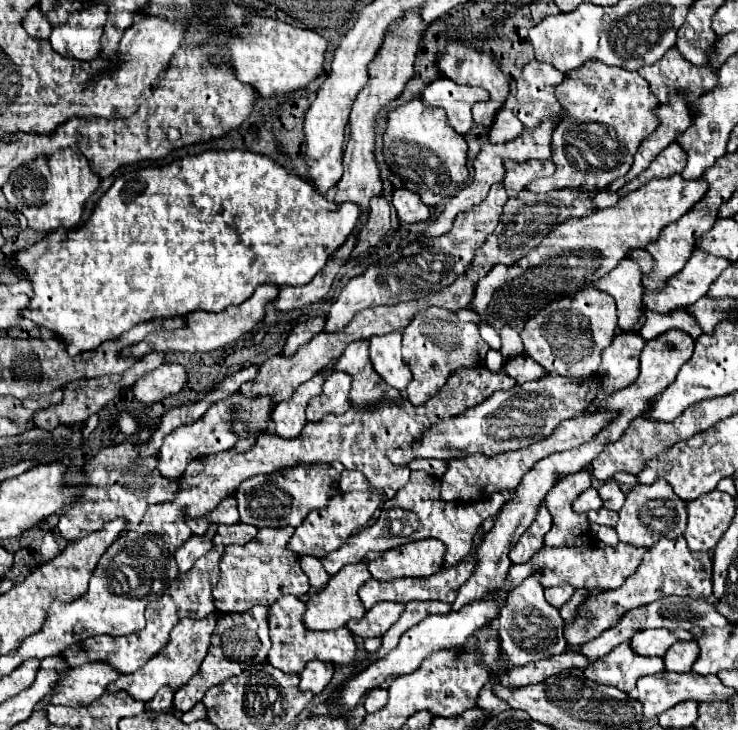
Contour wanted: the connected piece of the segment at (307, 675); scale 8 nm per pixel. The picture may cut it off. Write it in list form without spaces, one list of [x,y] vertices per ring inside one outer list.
[[[319,659],[309,661],[307,667],[301,673],[299,687],[303,691],[313,691],[317,695],[329,685],[329,681],[333,677],[333,671],[335,671],[333,663],[325,663],[325,661],[319,661]]]

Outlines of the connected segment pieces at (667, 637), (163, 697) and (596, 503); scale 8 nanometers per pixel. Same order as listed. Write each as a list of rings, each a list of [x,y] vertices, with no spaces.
[[[647,629],[647,631],[639,631],[633,639],[633,651],[637,651],[639,655],[657,655],[663,657],[667,653],[667,649],[677,643],[677,641],[693,641],[695,637],[685,631],[685,629]]]
[[[163,687],[161,691],[157,691],[157,695],[149,703],[145,703],[145,707],[151,709],[151,711],[161,711],[161,713],[169,711],[169,713],[173,713],[173,693],[167,687]]]
[[[593,487],[583,491],[577,497],[577,501],[573,503],[573,511],[577,511],[577,513],[587,513],[587,511],[593,511],[593,509],[599,509],[599,507],[603,507],[603,501]]]

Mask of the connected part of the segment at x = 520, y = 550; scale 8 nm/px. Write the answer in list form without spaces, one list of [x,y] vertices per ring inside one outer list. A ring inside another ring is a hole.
[[[541,505],[537,509],[537,519],[527,527],[527,531],[521,535],[517,545],[509,551],[509,559],[515,565],[527,563],[535,555],[535,551],[539,551],[543,547],[543,537],[549,529],[551,529],[551,515],[549,515],[547,507]]]

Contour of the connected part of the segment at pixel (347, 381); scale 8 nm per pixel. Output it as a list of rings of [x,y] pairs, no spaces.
[[[333,371],[333,375],[329,375],[323,385],[323,393],[309,401],[307,419],[317,421],[327,413],[347,411],[351,407],[349,391],[351,391],[351,375]]]

